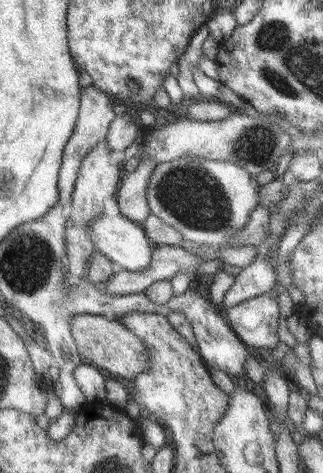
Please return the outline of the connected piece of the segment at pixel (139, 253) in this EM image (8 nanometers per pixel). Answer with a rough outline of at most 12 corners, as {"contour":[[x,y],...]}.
{"contour":[[102,214],[88,225],[96,250],[128,271],[150,265],[142,224]]}

